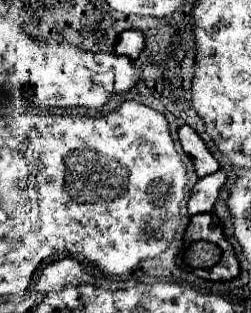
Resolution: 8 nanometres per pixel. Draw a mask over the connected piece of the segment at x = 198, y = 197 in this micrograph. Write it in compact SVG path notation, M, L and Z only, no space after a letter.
M223 170L209 174L205 178L199 178L199 182L195 184L195 188L191 192L189 214L193 216L193 214L211 212L221 196L221 188L225 186L225 182L227 182L227 174Z

